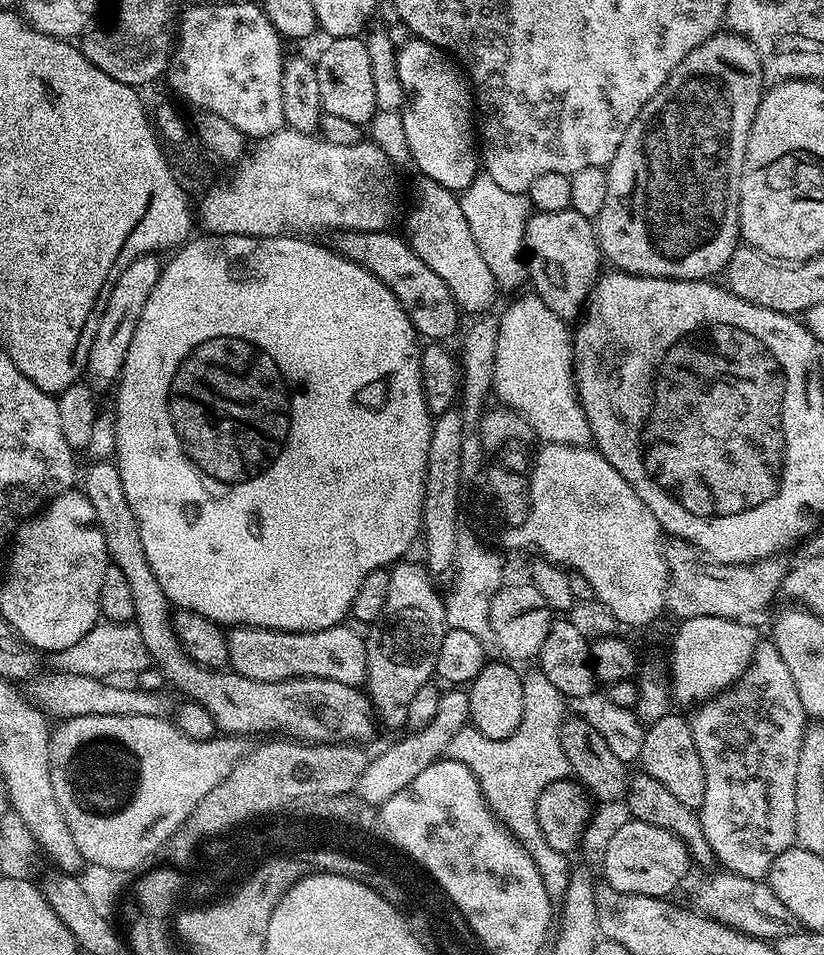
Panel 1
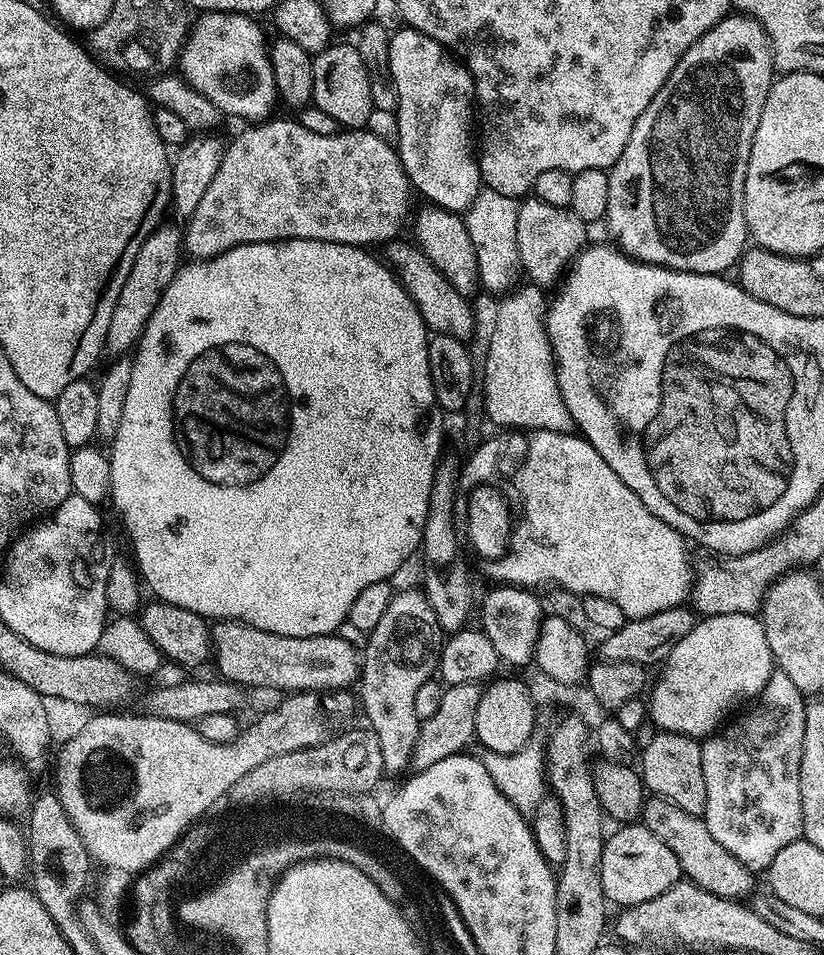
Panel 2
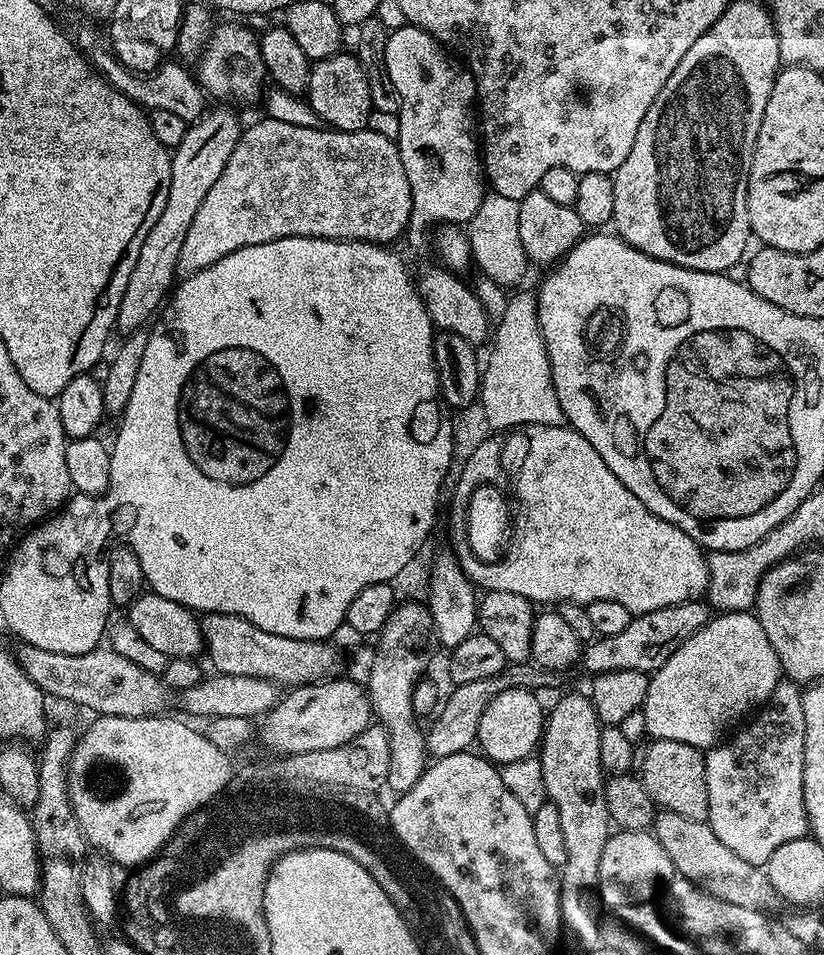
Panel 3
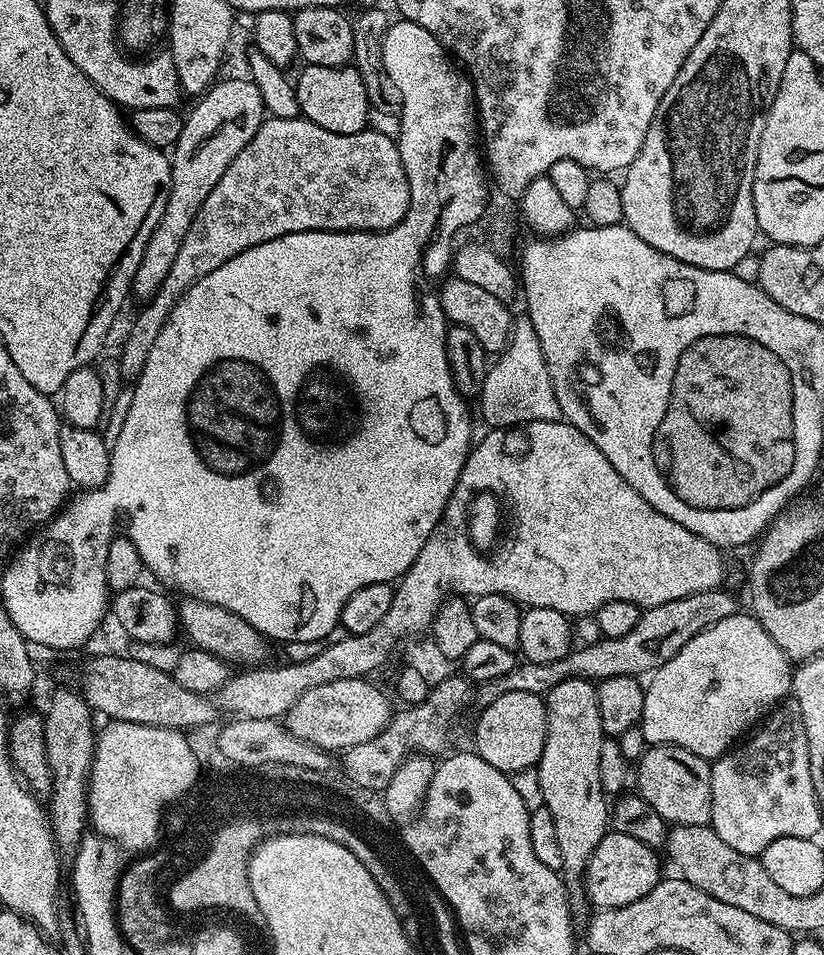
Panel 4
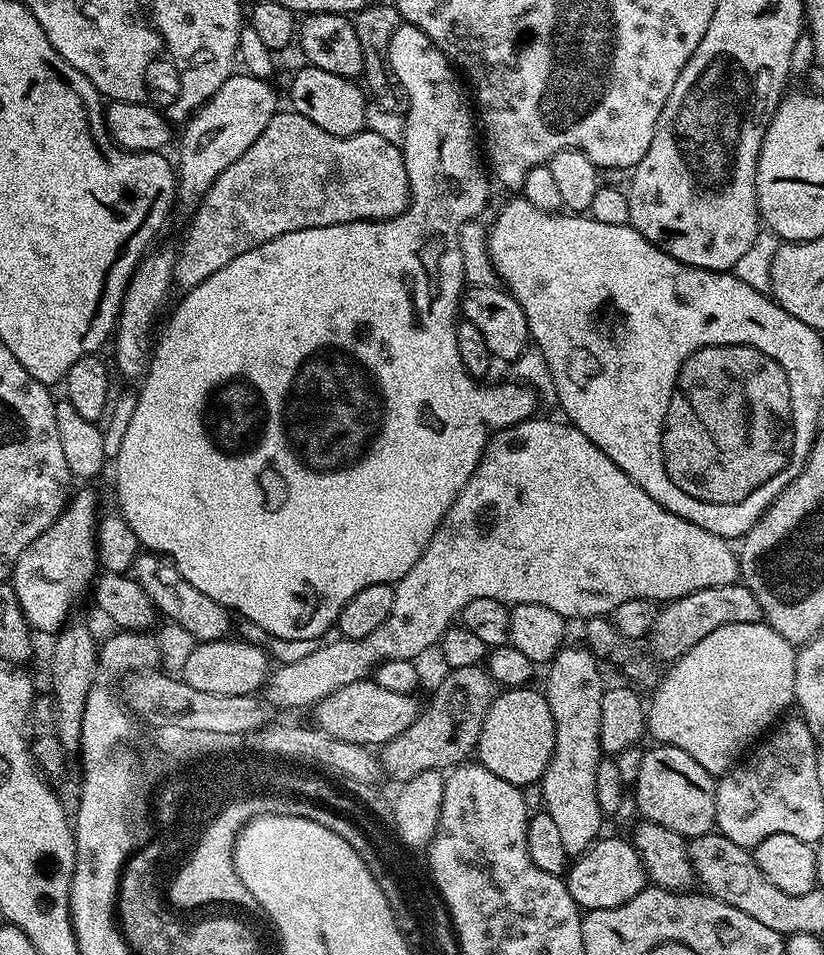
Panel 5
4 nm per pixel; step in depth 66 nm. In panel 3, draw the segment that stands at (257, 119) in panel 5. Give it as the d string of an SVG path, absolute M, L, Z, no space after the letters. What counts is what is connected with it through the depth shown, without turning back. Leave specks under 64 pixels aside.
M216 107L205 112L196 123L189 124L186 138L182 138L182 142L171 153L170 194L166 194L166 206L162 214L158 214L158 222L150 226L150 234L146 234L142 241L142 250L138 250L138 262L134 262L134 270L130 270L126 290L118 302L116 328L122 330L121 333L127 334L144 328L161 311L178 280L178 254L182 254L182 242L186 242L190 222L194 222L198 206L202 206L210 186L214 186L222 170L226 170L226 162L230 162L234 146L238 146L242 123L231 112L231 107Z

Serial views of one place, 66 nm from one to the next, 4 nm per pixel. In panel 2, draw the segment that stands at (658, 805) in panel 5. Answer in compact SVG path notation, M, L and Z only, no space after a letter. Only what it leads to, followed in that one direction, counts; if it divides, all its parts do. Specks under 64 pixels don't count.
M660 730L655 734L657 736L645 748L643 745L638 756L638 771L644 781L645 789L653 796L661 796L670 802L674 802L674 806L686 810L686 814L703 816L706 810L706 774L702 774L701 741L691 736L683 736L678 732Z

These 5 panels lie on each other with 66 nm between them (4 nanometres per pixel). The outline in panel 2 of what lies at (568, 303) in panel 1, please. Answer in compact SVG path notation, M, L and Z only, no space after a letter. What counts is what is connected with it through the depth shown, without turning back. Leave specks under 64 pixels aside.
M528 198L520 204L517 220L517 246L521 256L523 275L536 286L549 286L569 271L570 265L584 251L589 225L578 218L572 209L550 206L535 198Z

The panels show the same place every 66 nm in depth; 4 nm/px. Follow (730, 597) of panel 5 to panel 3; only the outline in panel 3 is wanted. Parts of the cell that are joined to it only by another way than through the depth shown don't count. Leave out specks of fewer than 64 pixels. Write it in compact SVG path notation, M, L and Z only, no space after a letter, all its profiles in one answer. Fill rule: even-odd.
M703 599L683 600L681 604L666 606L662 610L650 610L633 615L630 626L618 634L601 636L585 643L582 648L582 668L593 677L608 671L640 671L651 674L662 667L666 658L682 646L710 619L710 608ZM512 662L505 666L494 678L482 678L482 682L466 682L465 684L455 685L449 696L447 693L438 715L431 721L433 724L427 725L427 755L432 758L439 758L469 751L477 743L476 735L478 734L478 726L482 722L483 711L486 710L486 706L495 696L502 694L502 690L510 690L511 688L541 690L540 688L554 683L555 680L558 680L557 673L549 672L548 669L539 667L535 663Z

